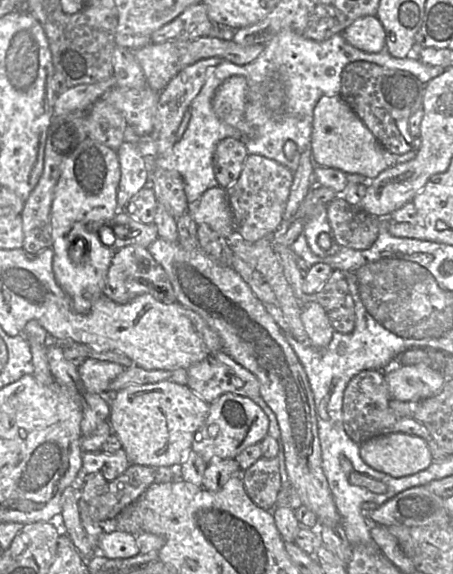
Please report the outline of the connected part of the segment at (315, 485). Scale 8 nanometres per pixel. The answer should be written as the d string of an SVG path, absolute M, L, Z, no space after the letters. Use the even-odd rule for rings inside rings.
M157 238L148 247L148 251L167 273L177 302L200 315L220 336L223 351L258 379L260 395L275 414L279 425L288 481L298 493L303 506L316 515L318 527L319 525L336 526L341 524L340 515L322 469L321 446L313 393L301 362L282 335L273 317L232 266L216 262L200 248L188 251L181 247L178 242L168 242L162 238Z

